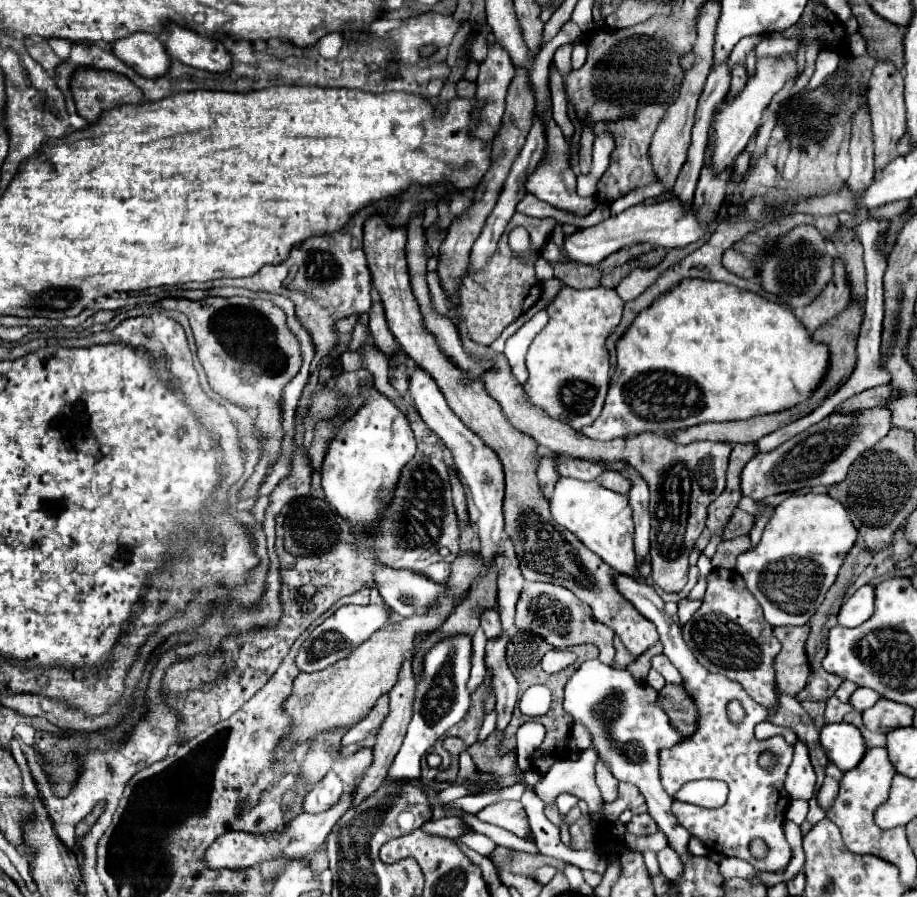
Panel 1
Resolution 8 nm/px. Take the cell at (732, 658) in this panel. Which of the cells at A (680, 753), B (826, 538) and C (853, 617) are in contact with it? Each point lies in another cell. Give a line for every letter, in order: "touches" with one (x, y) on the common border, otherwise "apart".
A: touches (720, 673)
B: touches (754, 597)
C: apart

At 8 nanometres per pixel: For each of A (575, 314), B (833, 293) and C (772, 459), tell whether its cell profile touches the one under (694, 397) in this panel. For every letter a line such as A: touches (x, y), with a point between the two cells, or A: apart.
A: touches (603, 402)
B: touches (803, 326)
C: apart

